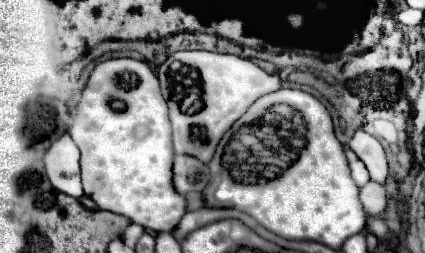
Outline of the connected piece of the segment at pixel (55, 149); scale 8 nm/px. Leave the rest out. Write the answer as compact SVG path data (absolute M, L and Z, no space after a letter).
M64 133L60 139L56 139L44 155L46 175L48 175L50 183L58 191L62 191L70 197L76 197L76 199L82 197L78 159L80 159L80 151L68 133Z

